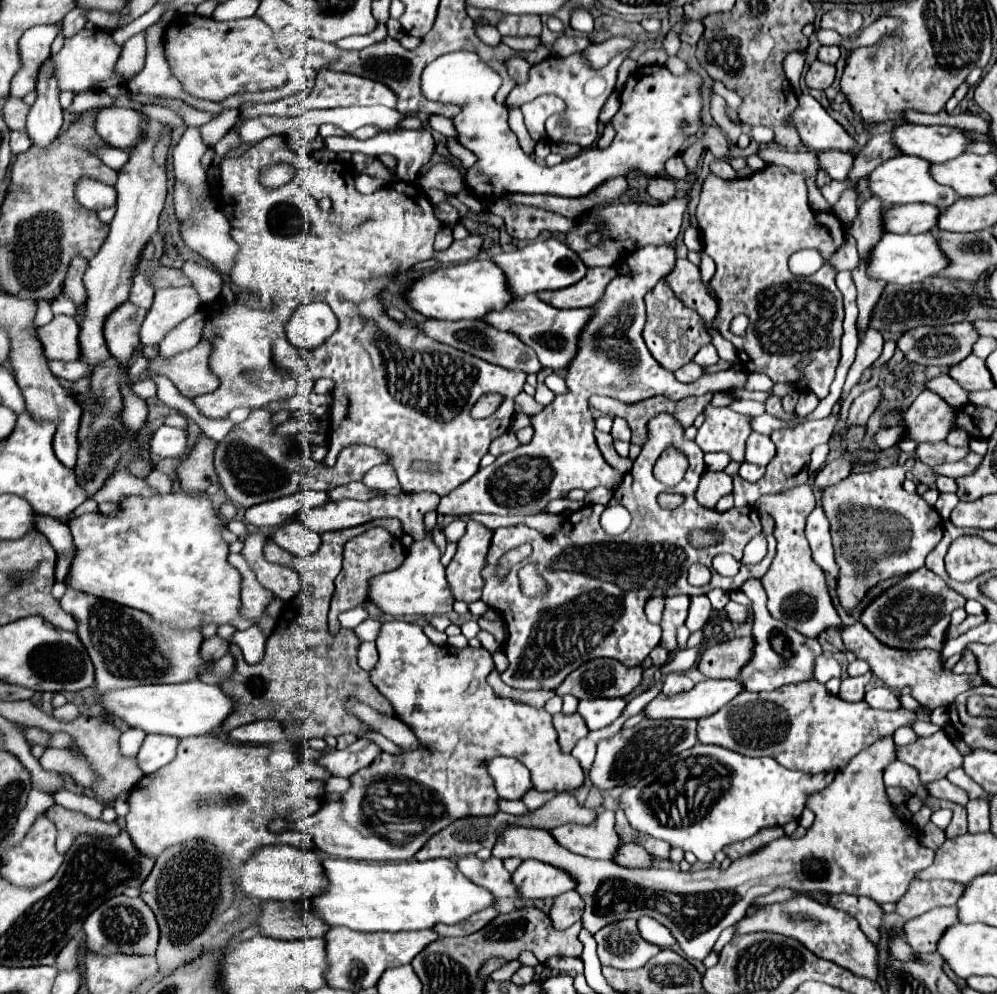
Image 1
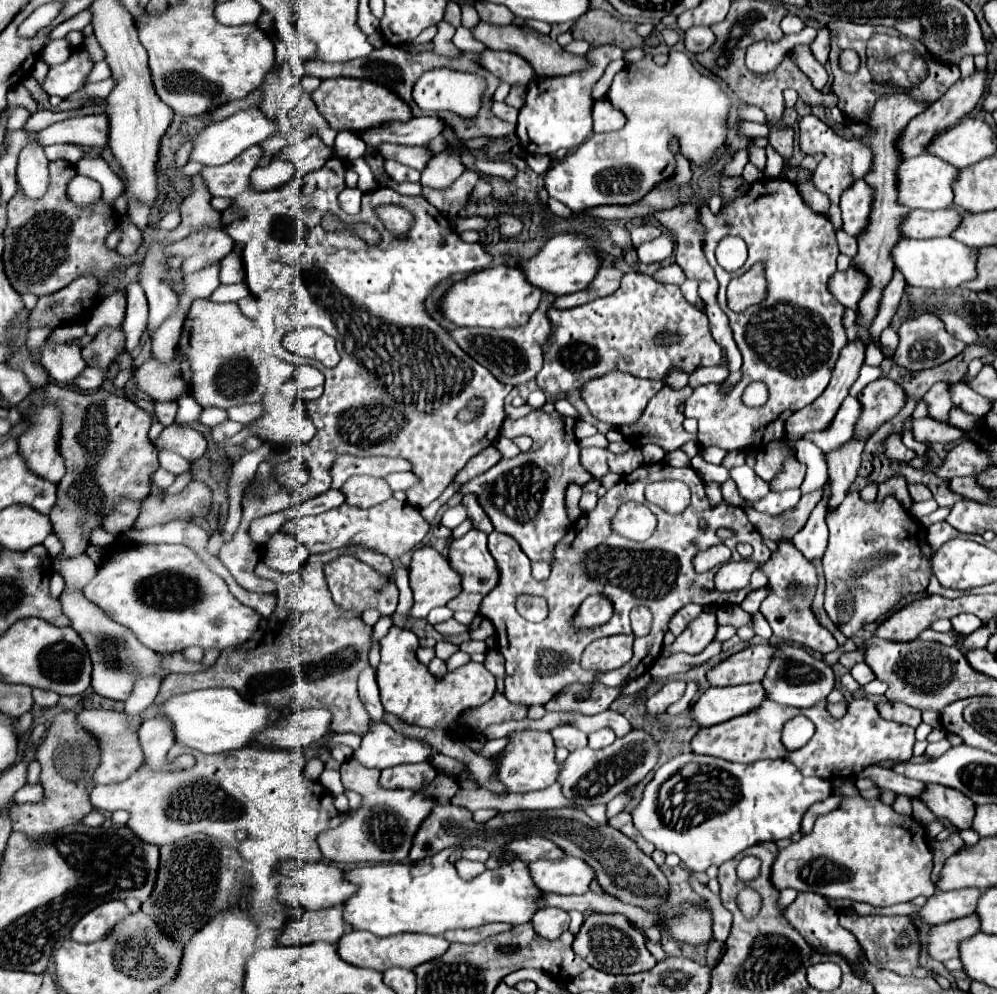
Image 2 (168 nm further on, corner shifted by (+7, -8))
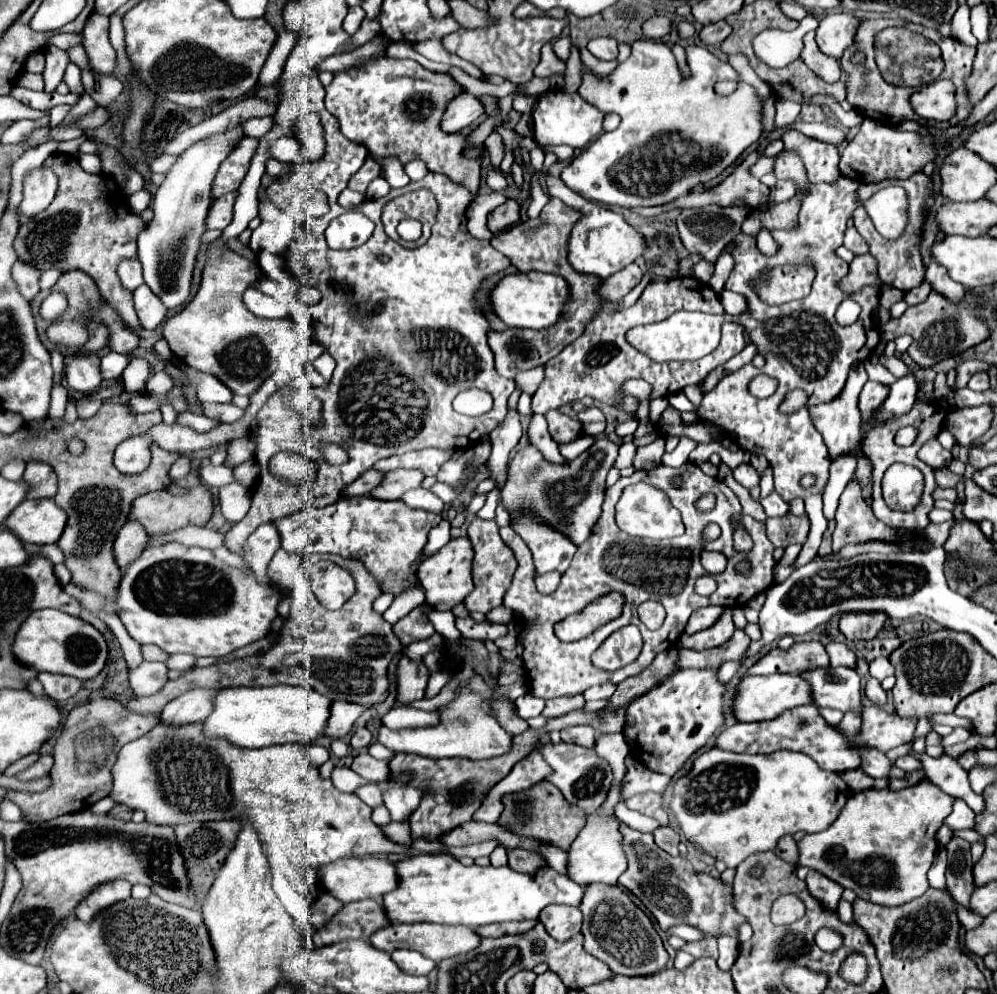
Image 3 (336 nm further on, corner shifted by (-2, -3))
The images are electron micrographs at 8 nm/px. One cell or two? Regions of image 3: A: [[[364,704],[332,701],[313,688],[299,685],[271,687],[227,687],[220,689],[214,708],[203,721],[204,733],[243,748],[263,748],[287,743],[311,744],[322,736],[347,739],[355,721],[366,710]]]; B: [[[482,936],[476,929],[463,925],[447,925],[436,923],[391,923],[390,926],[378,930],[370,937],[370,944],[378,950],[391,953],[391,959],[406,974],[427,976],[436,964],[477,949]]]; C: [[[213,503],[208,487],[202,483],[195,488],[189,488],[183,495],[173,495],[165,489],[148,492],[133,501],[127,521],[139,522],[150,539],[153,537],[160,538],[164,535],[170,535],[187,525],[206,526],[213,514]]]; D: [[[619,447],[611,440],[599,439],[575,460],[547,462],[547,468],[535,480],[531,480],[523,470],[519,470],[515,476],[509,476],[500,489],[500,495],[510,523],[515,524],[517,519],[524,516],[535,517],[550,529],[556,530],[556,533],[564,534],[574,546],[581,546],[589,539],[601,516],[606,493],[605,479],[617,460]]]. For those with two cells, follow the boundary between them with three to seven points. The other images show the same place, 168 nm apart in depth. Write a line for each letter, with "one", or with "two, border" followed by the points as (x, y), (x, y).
A: two, border (332, 701), (328, 718), (323, 735)
B: two, border (391, 953), (400, 947), (415, 949), (436, 963)
C: one
D: one

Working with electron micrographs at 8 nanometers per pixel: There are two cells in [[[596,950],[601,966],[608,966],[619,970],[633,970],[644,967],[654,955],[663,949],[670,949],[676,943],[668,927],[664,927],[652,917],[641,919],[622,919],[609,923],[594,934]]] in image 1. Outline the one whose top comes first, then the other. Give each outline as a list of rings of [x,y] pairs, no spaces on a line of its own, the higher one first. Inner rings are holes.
[[[641,917],[638,920],[638,928],[643,939],[659,946],[661,950],[673,948],[676,943],[669,928],[664,927],[652,917]]]
[[[633,918],[609,923],[594,938],[601,966],[619,970],[640,969],[661,951],[659,946],[643,939],[638,920]]]

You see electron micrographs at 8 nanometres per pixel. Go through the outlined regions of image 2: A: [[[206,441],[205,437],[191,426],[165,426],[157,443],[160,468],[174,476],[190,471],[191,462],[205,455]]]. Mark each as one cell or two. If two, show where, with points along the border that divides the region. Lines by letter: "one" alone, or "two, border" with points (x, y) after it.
A: two, border (158, 447), (175, 451), (191, 461)

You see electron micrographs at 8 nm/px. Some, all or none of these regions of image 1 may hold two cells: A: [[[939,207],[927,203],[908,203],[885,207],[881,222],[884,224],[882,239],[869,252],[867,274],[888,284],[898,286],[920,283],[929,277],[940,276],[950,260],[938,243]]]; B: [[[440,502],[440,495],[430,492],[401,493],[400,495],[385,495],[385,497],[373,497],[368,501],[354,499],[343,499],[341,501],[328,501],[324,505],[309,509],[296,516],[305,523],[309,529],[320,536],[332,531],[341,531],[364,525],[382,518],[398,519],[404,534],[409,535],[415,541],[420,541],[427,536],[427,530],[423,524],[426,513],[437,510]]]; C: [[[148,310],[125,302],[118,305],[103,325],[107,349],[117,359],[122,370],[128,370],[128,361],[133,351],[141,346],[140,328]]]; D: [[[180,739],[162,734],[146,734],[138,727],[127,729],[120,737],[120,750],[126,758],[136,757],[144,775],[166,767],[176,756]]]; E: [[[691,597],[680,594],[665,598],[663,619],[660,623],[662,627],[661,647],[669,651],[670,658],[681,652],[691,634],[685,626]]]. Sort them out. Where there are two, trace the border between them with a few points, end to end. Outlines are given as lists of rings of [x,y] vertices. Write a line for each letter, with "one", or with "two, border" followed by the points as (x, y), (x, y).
A: two, border (886, 232), (912, 234), (935, 232)
B: one
C: one
D: two, border (146, 734), (136, 752), (136, 756)
E: two, border (683, 625), (675, 631), (677, 644), (670, 652)

